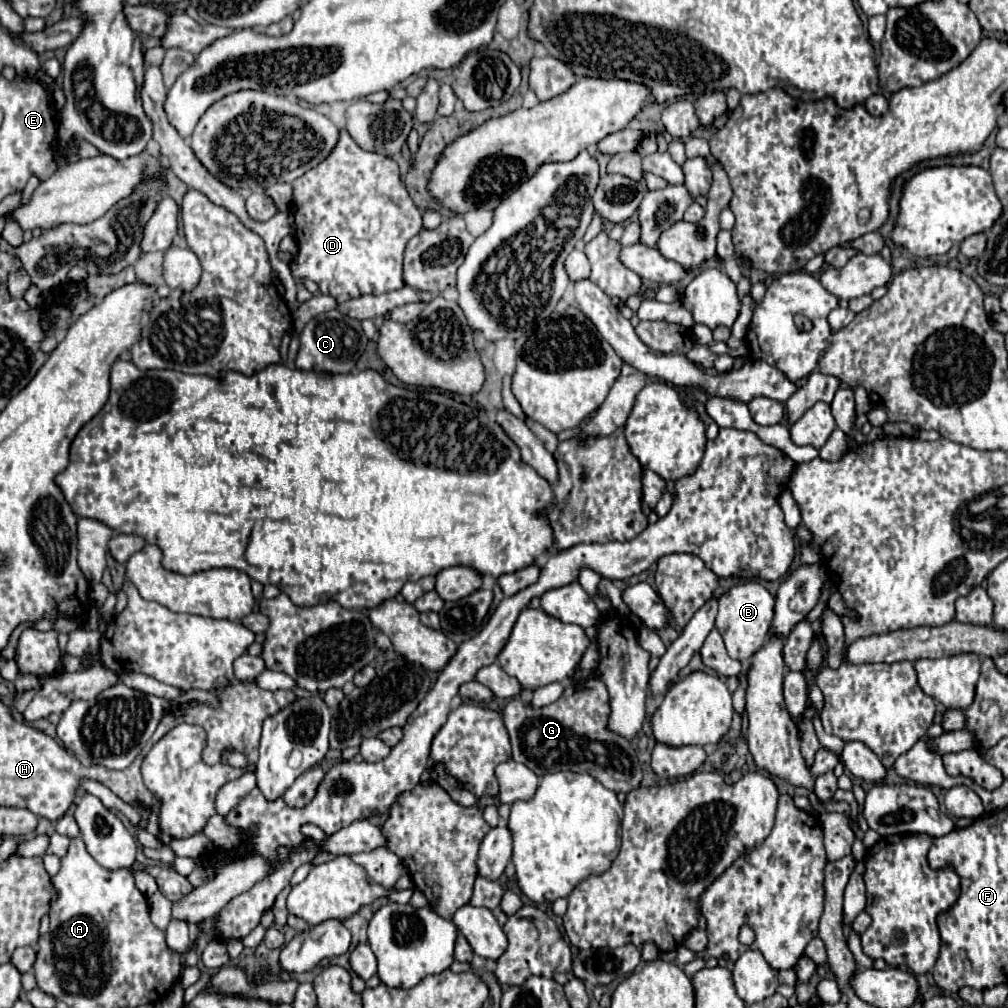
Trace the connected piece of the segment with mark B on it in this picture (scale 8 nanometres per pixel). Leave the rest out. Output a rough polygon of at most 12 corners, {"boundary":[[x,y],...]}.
{"boundary":[[756,581],[718,601],[728,655],[748,661],[764,643],[776,599]]}

